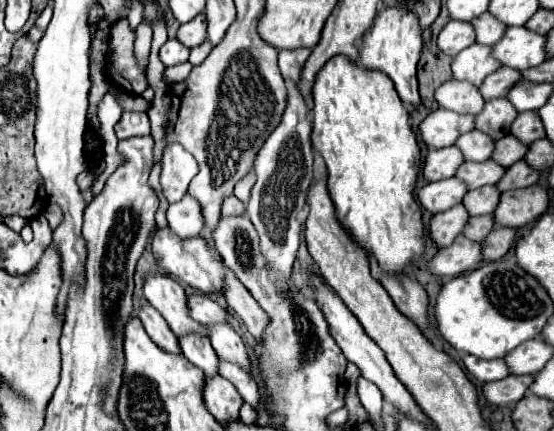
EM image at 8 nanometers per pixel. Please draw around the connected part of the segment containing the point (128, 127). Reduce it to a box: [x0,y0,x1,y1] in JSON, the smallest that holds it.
[114,113,150,139]

